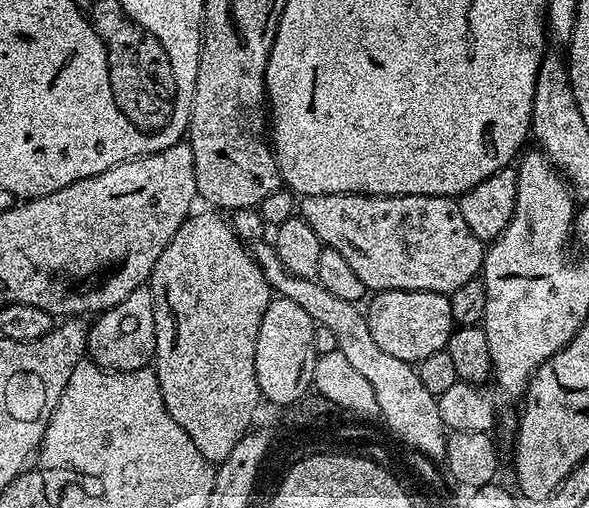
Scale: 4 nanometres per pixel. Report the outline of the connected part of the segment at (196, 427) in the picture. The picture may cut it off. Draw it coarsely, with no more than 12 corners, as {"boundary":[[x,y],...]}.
{"boundary":[[223,213],[154,264],[154,369],[218,464],[262,406],[274,291]]}

